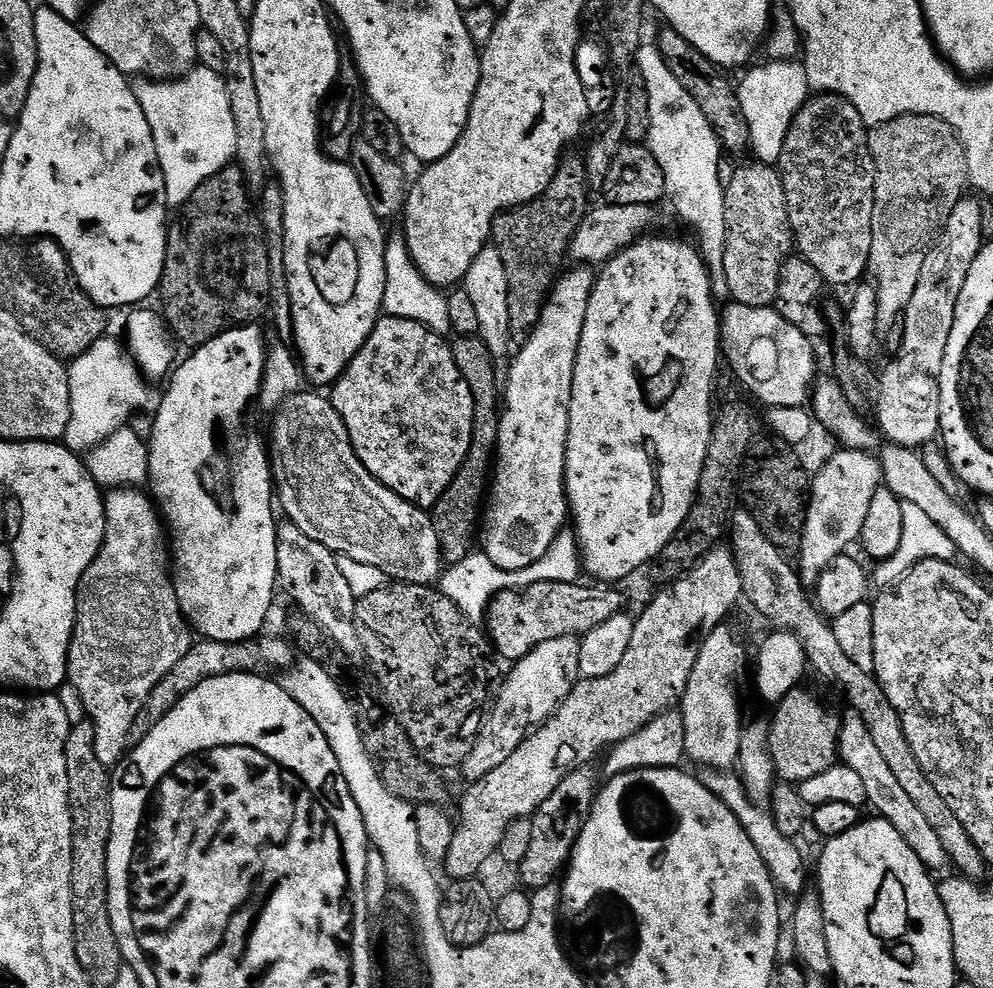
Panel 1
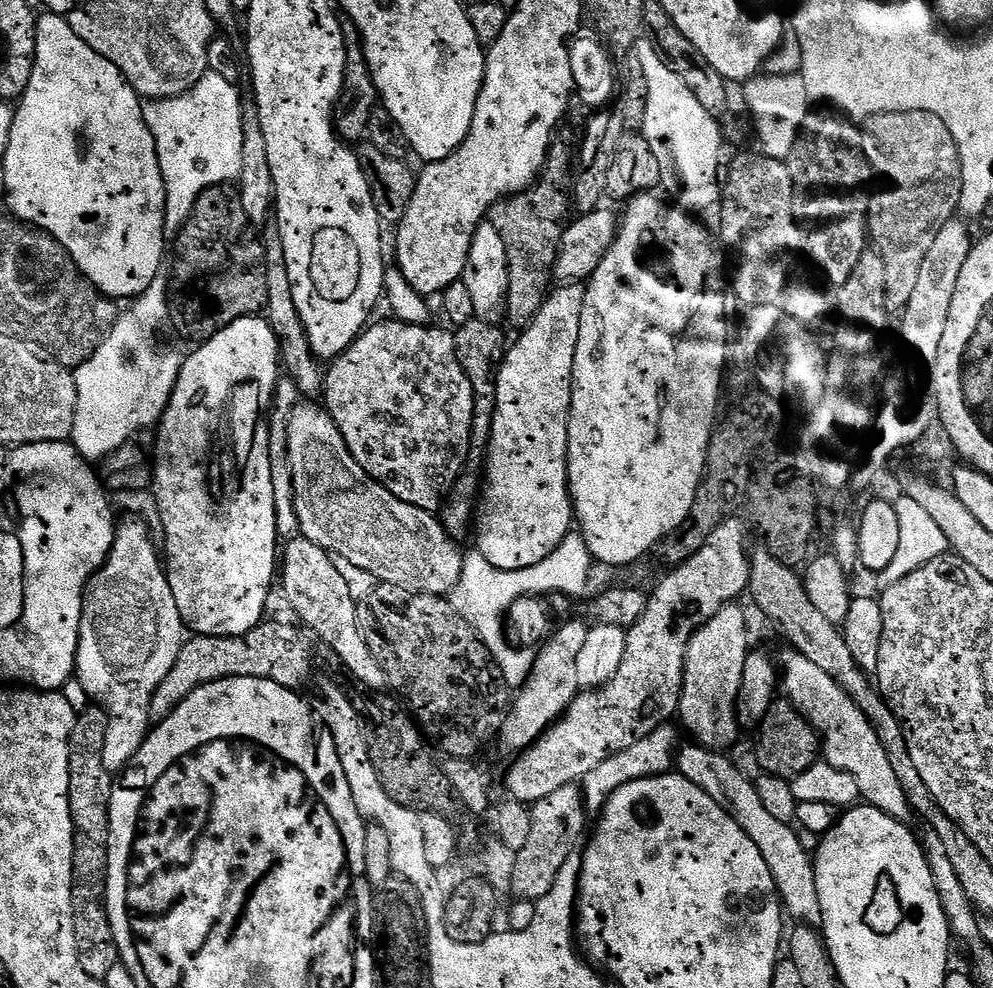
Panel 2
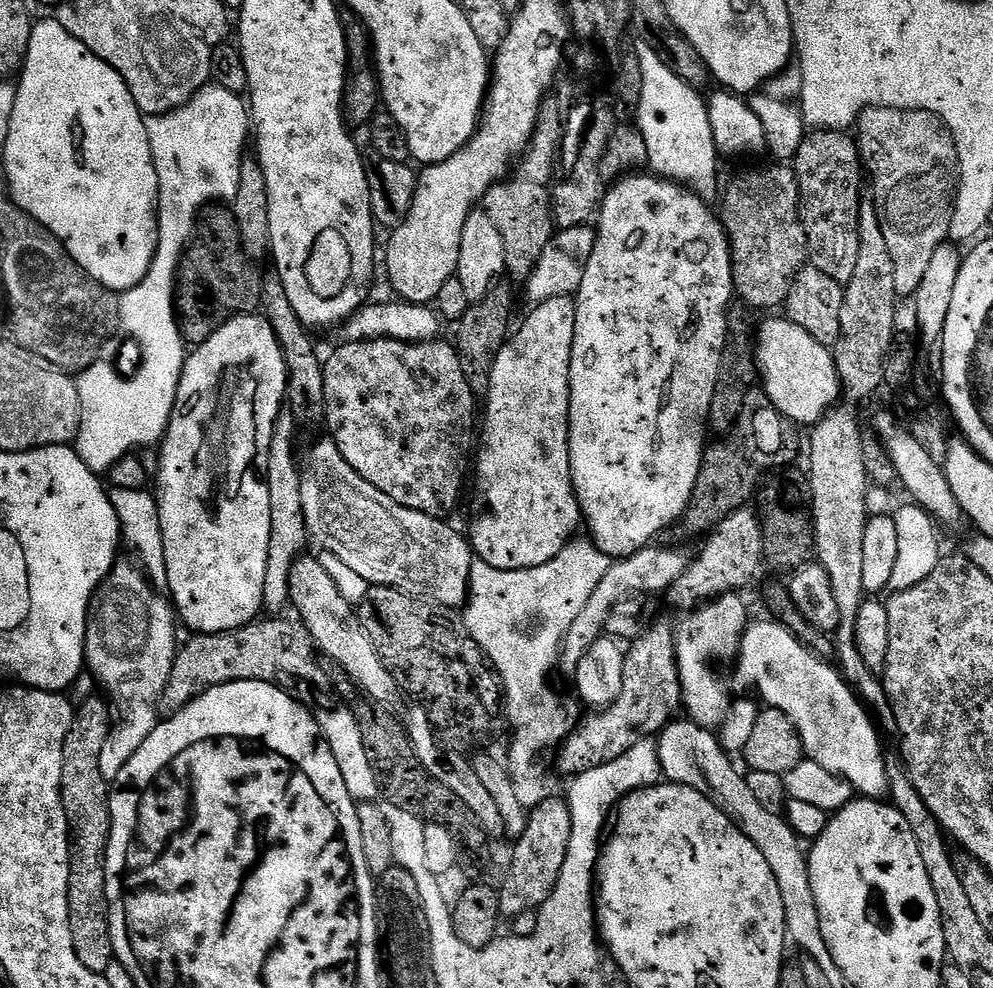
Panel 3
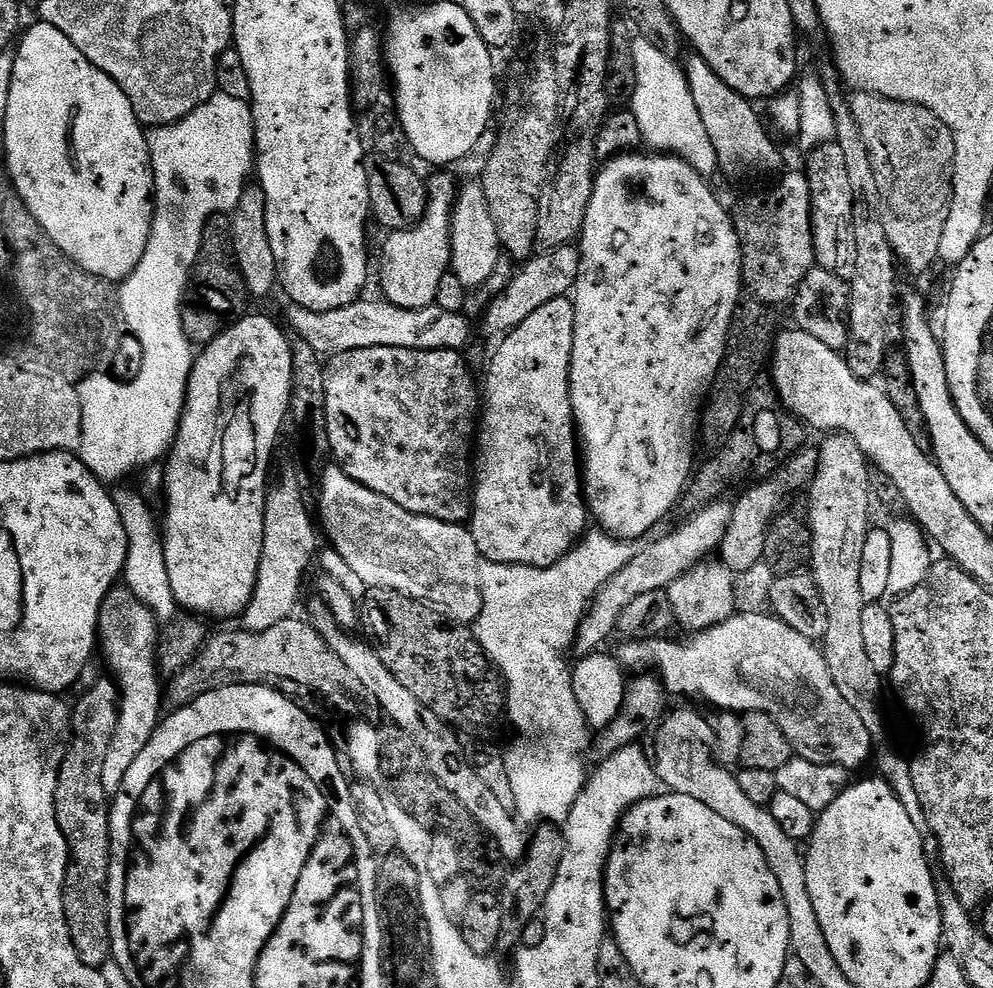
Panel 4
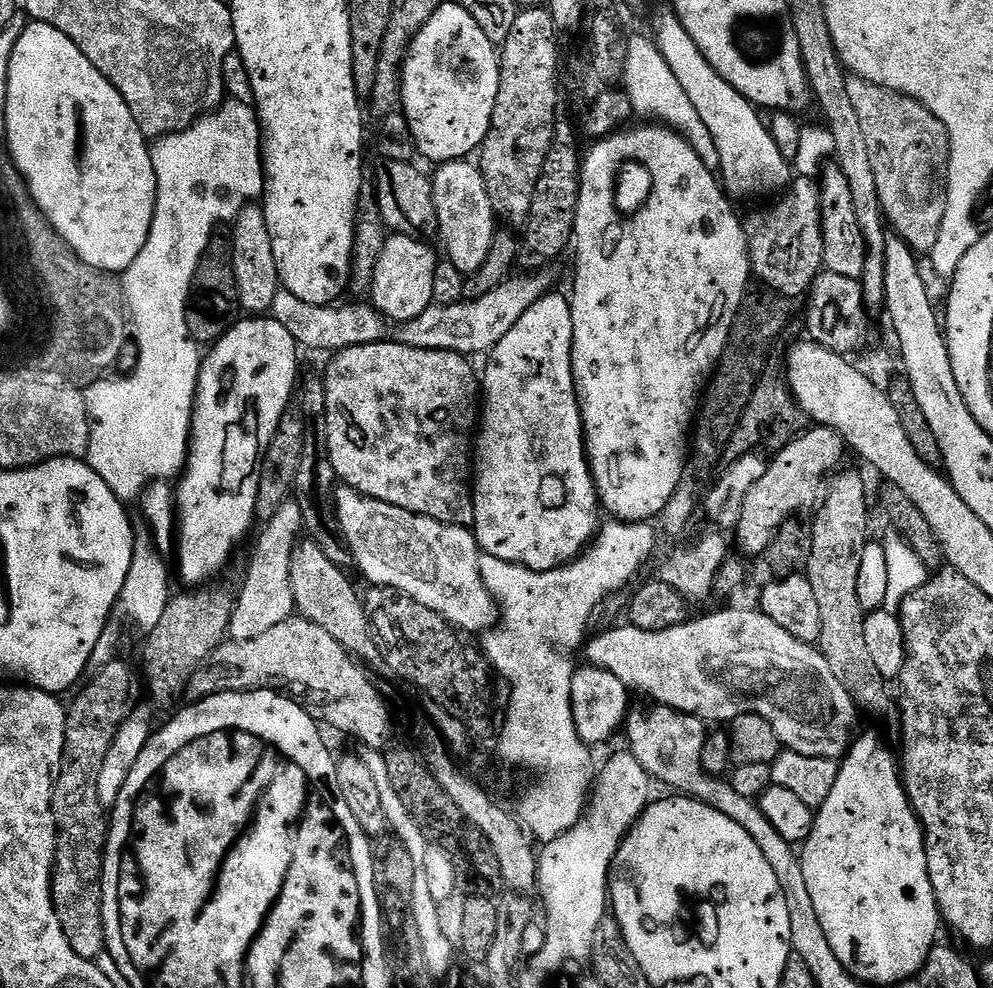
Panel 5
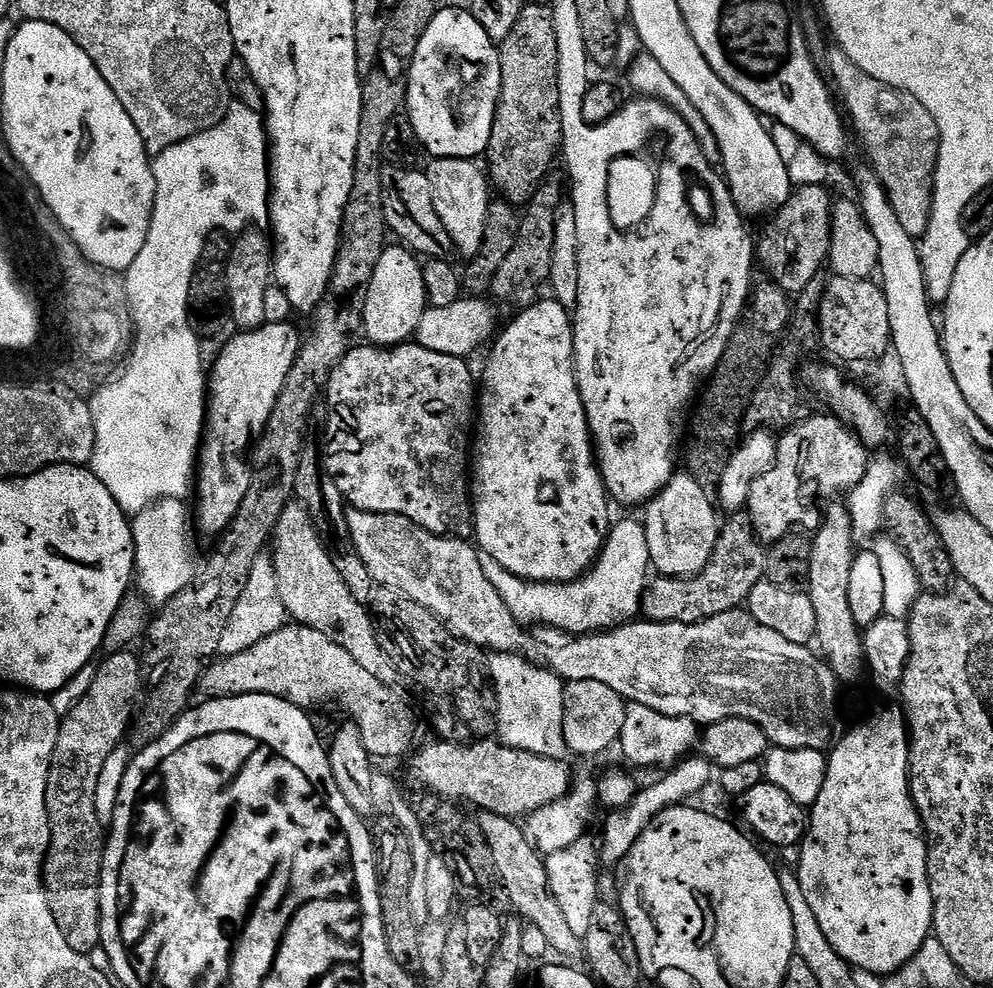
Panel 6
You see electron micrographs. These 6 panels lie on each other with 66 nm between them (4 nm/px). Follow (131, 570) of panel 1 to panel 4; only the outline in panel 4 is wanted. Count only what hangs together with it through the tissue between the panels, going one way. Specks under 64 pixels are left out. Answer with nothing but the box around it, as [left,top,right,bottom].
[98,586,162,794]

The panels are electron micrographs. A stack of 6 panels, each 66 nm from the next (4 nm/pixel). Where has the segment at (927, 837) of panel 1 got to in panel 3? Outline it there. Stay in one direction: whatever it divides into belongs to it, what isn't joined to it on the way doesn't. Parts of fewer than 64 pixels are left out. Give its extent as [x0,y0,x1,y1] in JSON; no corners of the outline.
[731,619,890,800]

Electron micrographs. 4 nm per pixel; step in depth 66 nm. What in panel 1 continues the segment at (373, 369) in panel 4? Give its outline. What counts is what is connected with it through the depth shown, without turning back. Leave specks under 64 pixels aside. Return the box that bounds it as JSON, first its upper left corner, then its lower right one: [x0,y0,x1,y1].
[330,315,474,508]

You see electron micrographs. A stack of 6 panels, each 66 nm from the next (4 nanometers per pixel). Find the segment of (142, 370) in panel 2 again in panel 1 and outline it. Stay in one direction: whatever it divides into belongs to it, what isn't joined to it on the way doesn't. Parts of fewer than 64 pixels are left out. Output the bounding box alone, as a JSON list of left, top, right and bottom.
[62,338,149,454]

